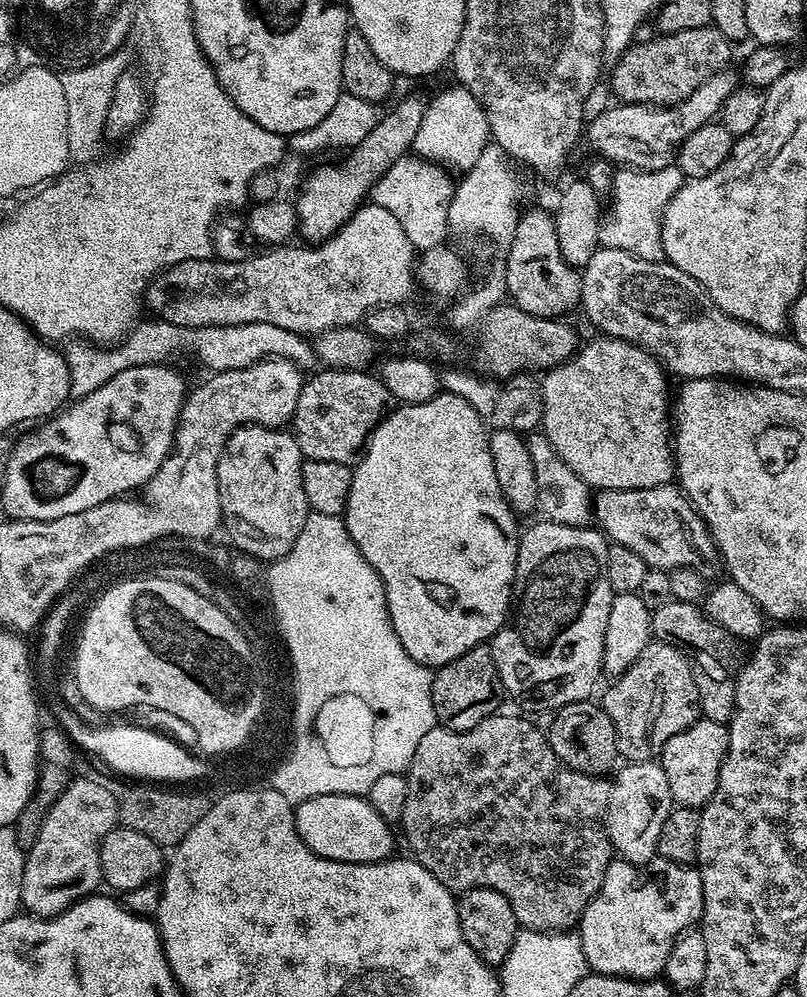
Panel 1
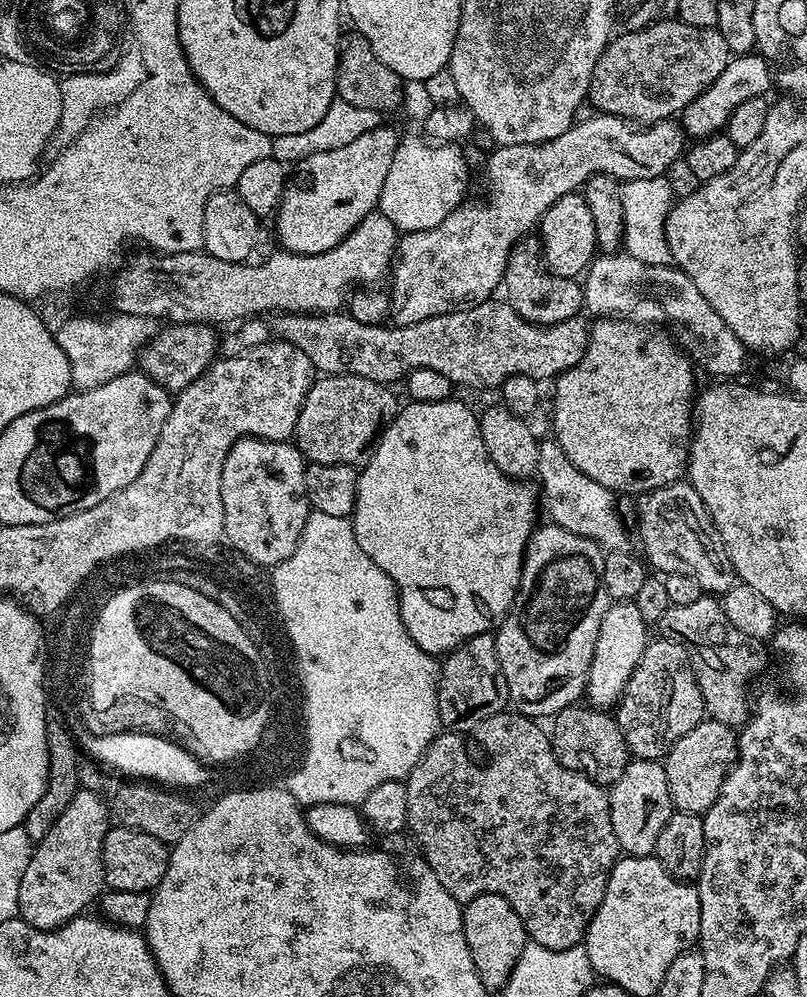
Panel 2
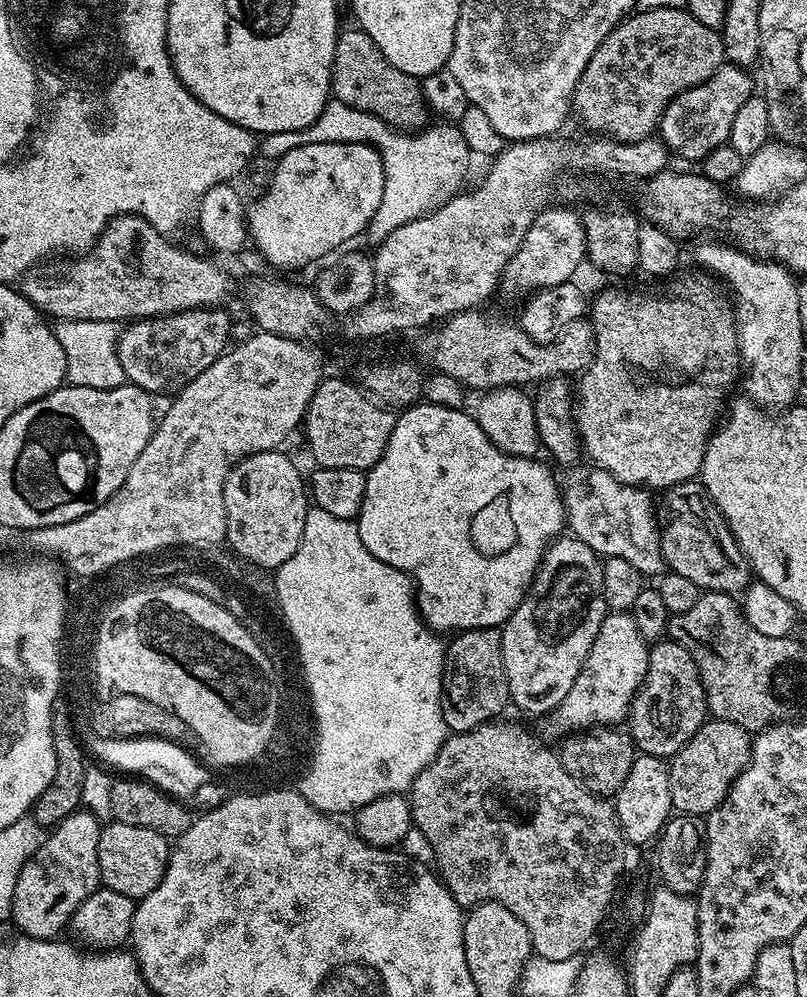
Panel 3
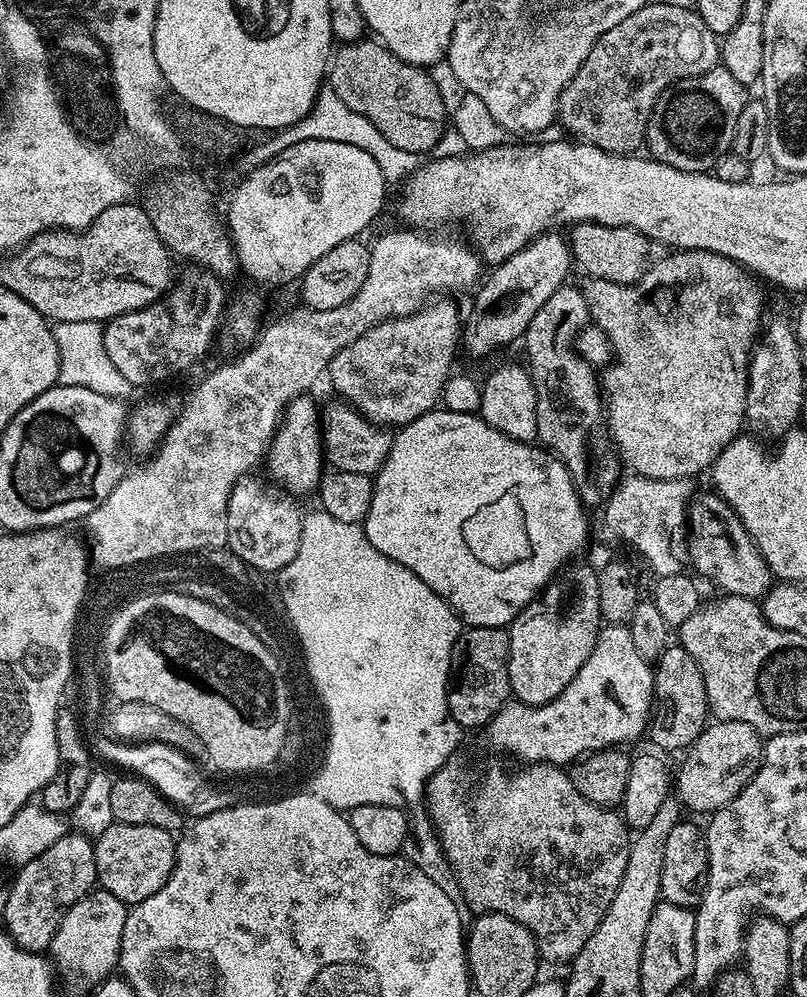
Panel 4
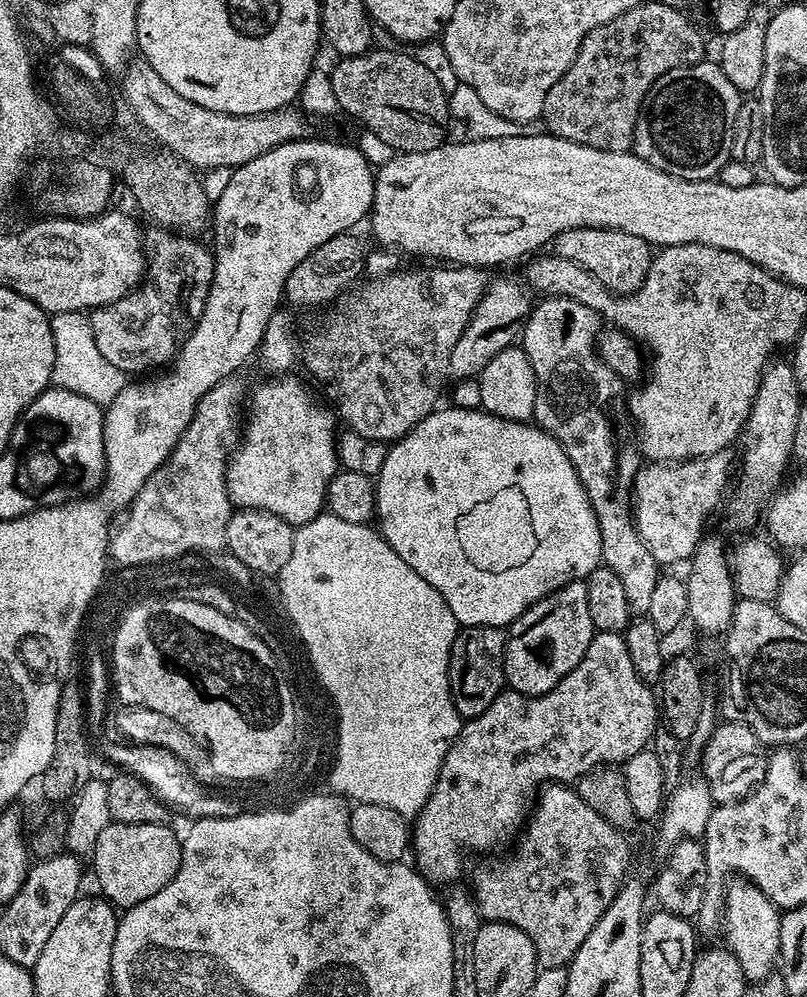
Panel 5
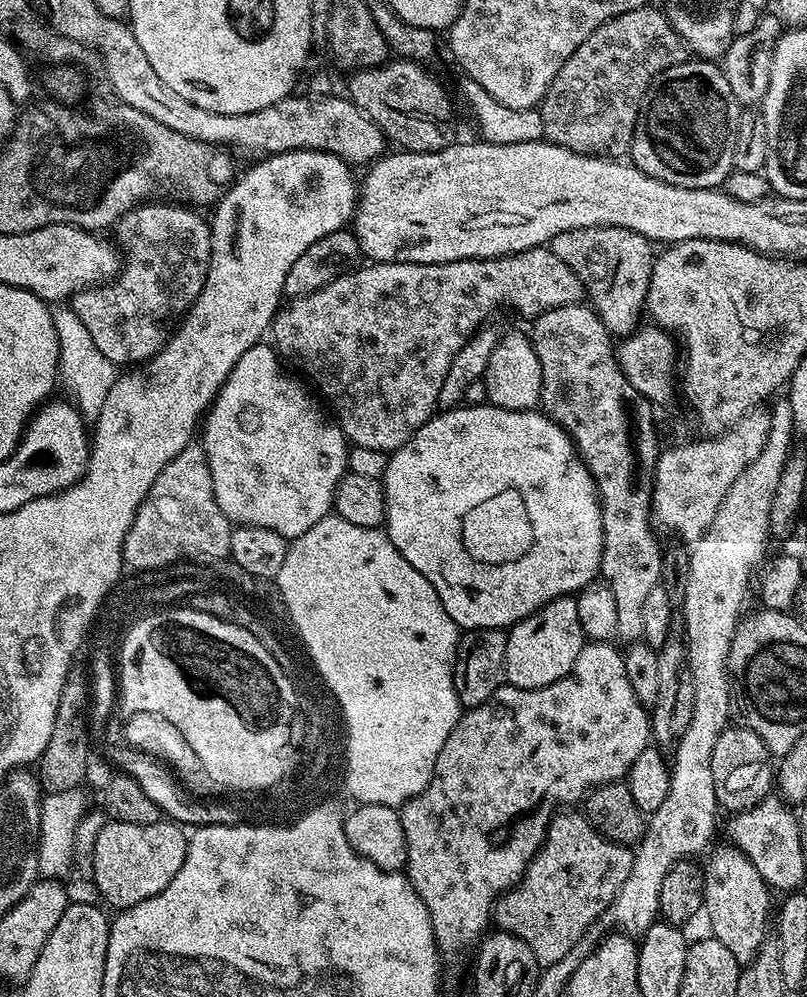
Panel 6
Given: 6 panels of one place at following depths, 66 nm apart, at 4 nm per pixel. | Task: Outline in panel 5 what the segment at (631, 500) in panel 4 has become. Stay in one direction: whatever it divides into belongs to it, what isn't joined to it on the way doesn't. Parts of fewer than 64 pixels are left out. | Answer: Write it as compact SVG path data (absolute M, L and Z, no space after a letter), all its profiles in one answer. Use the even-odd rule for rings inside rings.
M704 456L701 460L682 460L679 462L648 462L641 467L640 471L636 474L636 483L632 485L632 519L635 523L638 534L642 538L642 542L646 542L646 550L650 550L650 554L654 554L656 563L661 566L667 566L667 564L676 564L679 560L683 562L691 561L693 554L696 552L696 548L700 545L702 537L705 535L704 523L708 520L708 515L715 510L720 504L720 495L725 492L729 487L728 484L728 464L724 461L724 458L720 456Z

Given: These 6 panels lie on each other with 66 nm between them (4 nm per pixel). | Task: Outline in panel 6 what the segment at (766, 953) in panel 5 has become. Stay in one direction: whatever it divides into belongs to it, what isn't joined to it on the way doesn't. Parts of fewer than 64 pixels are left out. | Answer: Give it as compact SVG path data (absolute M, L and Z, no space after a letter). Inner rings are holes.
M731 846L711 849L712 857L704 869L704 907L703 915L708 915L708 924L712 927L711 935L742 966L755 958L770 932L770 912L768 916L768 883L758 874L754 862L746 858L738 849Z

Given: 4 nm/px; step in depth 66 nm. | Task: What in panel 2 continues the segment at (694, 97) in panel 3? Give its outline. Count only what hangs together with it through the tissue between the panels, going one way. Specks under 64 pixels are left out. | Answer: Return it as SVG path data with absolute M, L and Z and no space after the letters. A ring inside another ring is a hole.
M755 51L733 55L729 59L726 70L722 70L722 74L714 78L714 82L705 92L700 92L692 102L684 107L682 127L685 133L692 138L715 136L727 125L730 114L734 114L734 110L738 110L738 106L746 102L746 98L767 97L768 91L773 91L773 88L772 66L763 56Z

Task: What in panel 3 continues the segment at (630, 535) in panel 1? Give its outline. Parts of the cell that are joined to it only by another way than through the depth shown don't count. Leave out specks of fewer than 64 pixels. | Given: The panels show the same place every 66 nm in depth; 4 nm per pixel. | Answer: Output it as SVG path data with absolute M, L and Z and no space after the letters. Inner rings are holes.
M687 480L667 489L663 496L664 508L668 511L668 521L663 521L660 529L660 549L665 565L682 574L682 578L690 578L690 582L702 590L743 593L753 583L754 573L734 534L728 529L726 518L716 509L704 485Z

